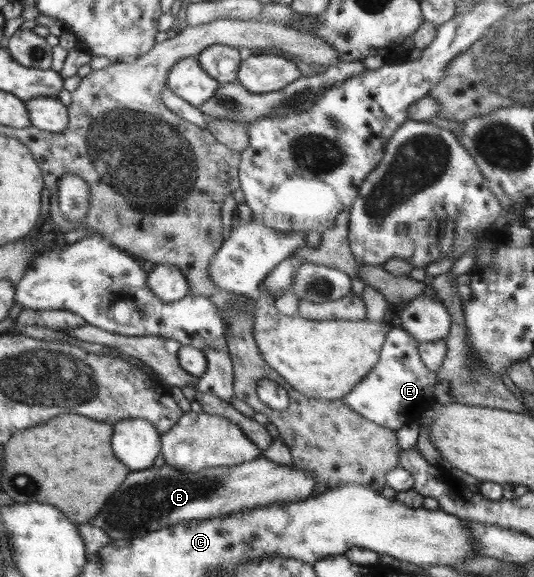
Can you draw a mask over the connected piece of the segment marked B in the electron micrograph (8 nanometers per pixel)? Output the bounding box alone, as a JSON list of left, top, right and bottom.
[88,456,315,542]

